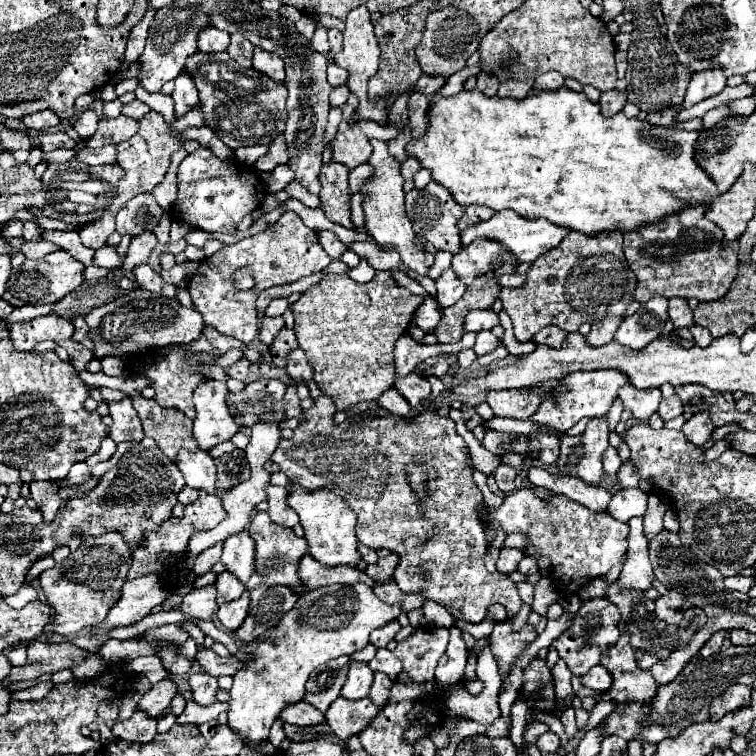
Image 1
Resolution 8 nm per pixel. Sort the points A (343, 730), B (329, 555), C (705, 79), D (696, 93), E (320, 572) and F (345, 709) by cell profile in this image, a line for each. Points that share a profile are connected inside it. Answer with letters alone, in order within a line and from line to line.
A F
B
C D
E

